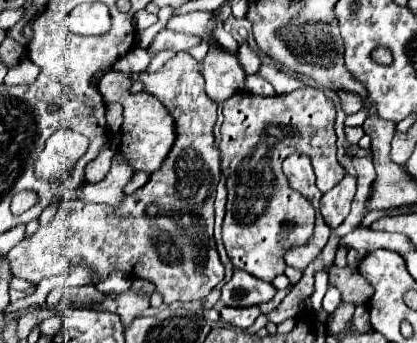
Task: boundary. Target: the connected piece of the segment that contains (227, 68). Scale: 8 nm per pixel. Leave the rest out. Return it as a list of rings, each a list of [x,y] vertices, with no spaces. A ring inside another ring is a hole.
[[[213,37],[211,49],[201,61],[201,67],[205,77],[205,91],[213,103],[223,103],[227,97],[235,95],[235,91],[243,91],[245,73],[239,61],[235,59],[235,55],[219,49]]]

